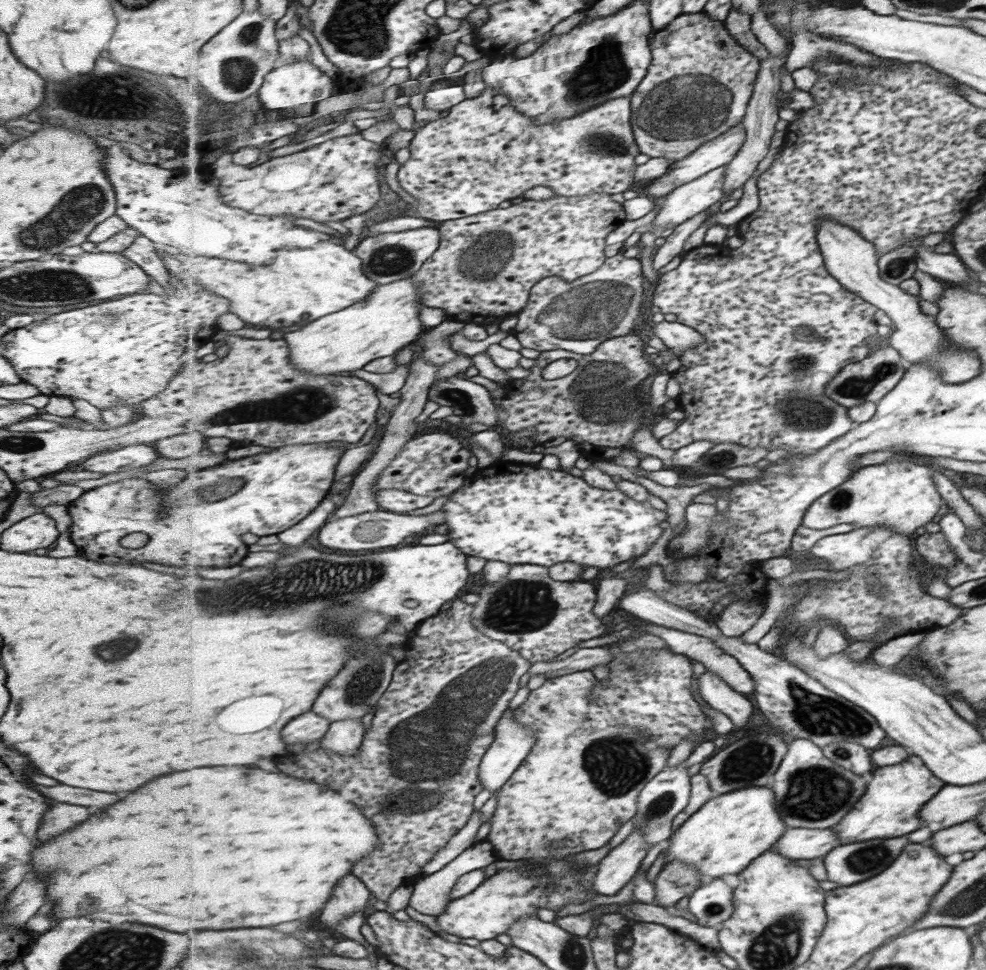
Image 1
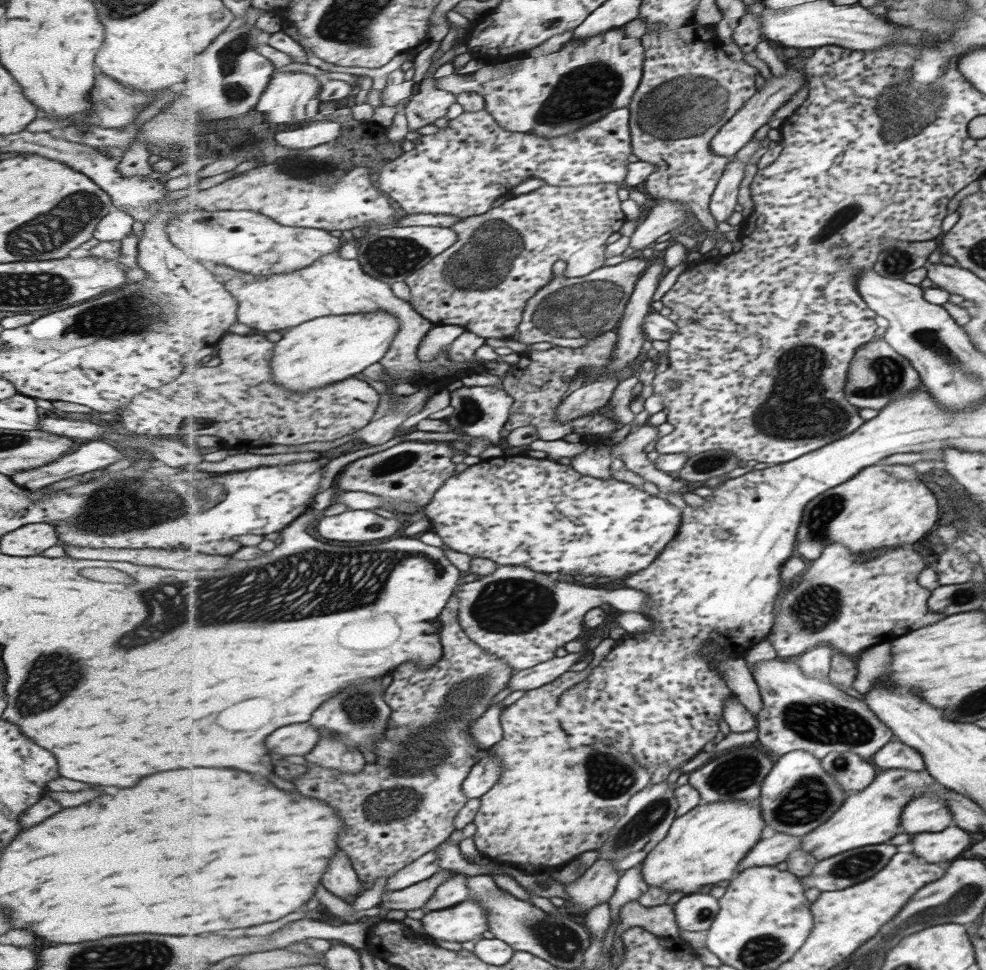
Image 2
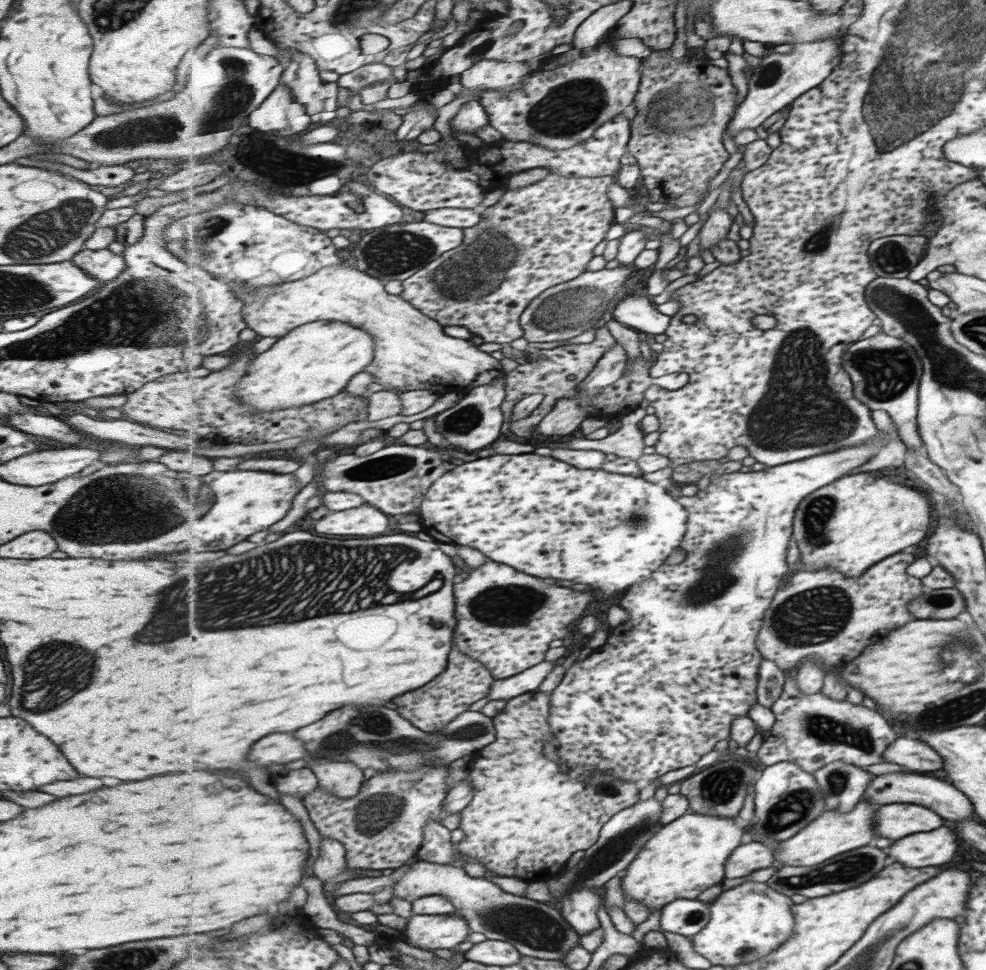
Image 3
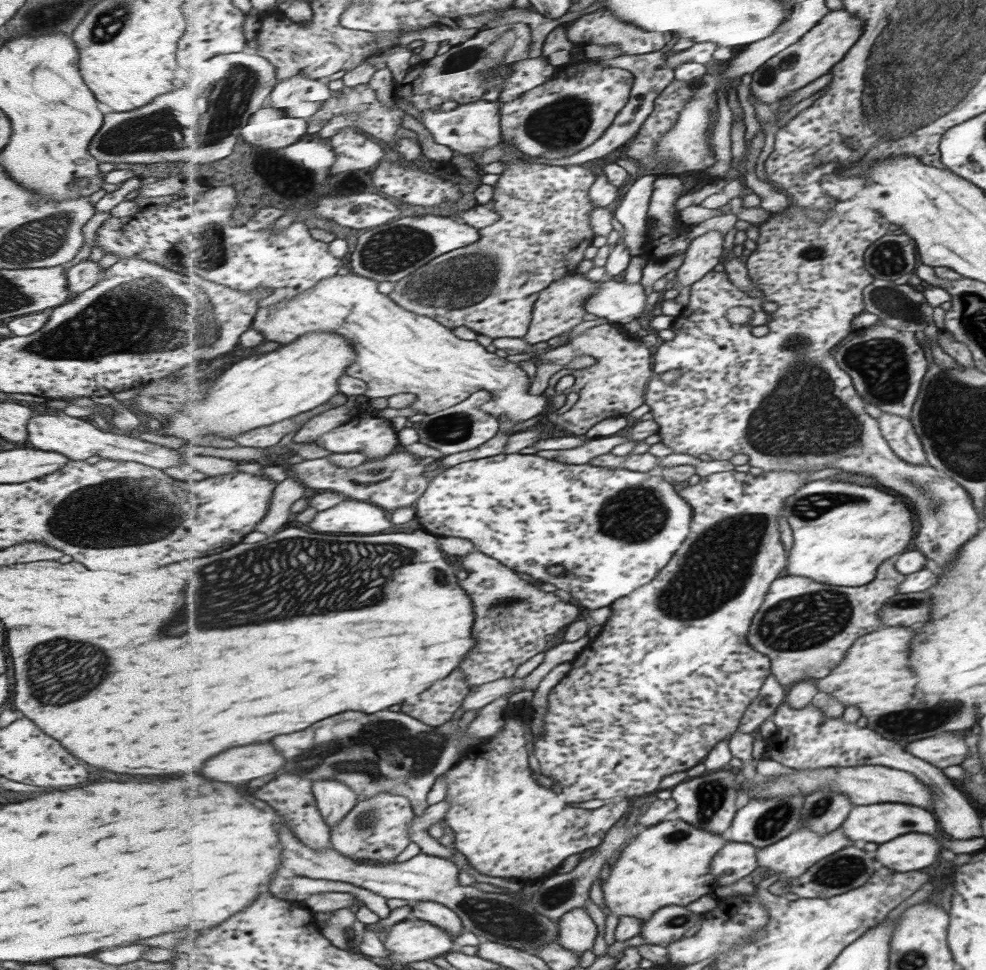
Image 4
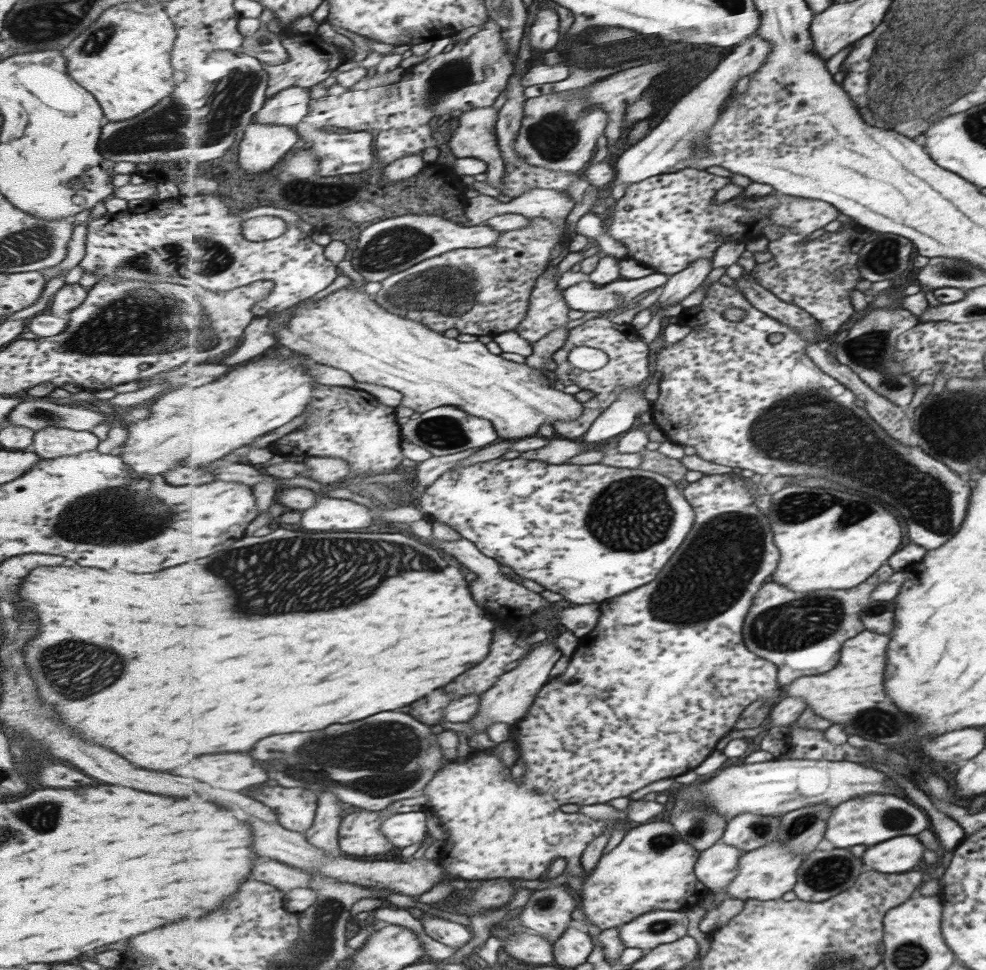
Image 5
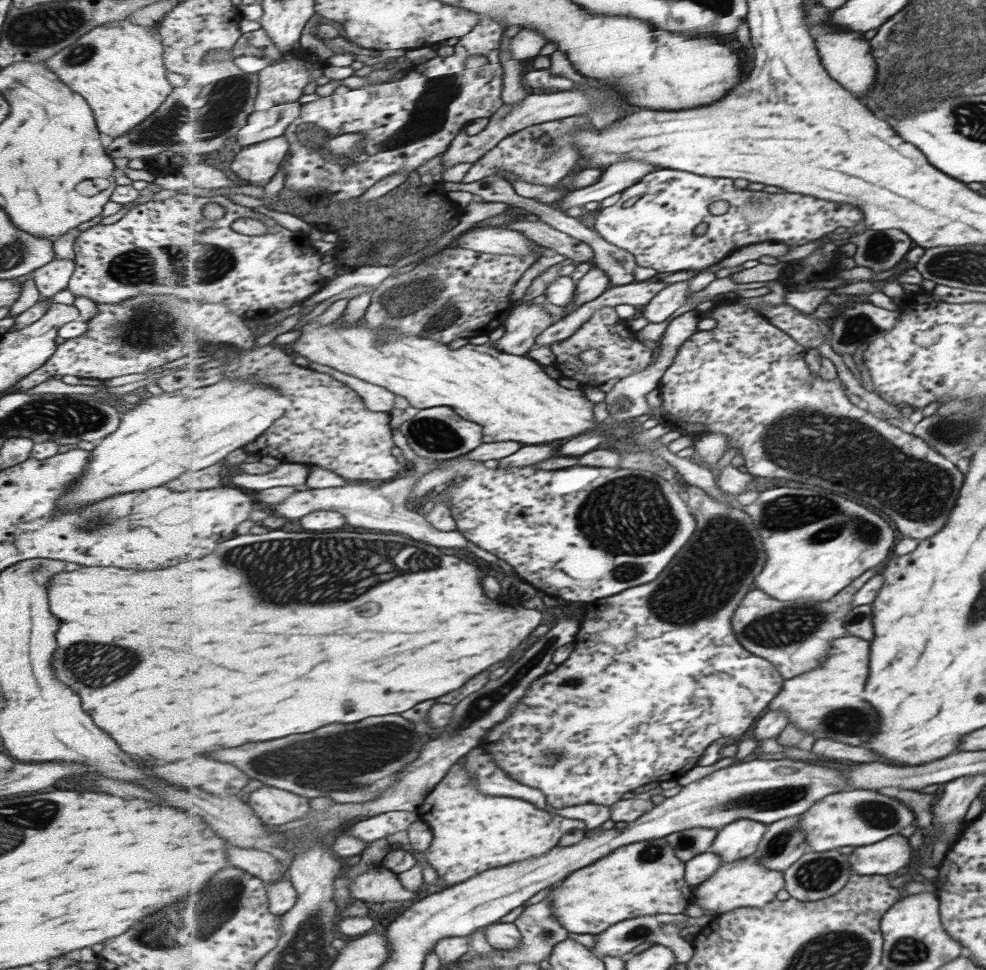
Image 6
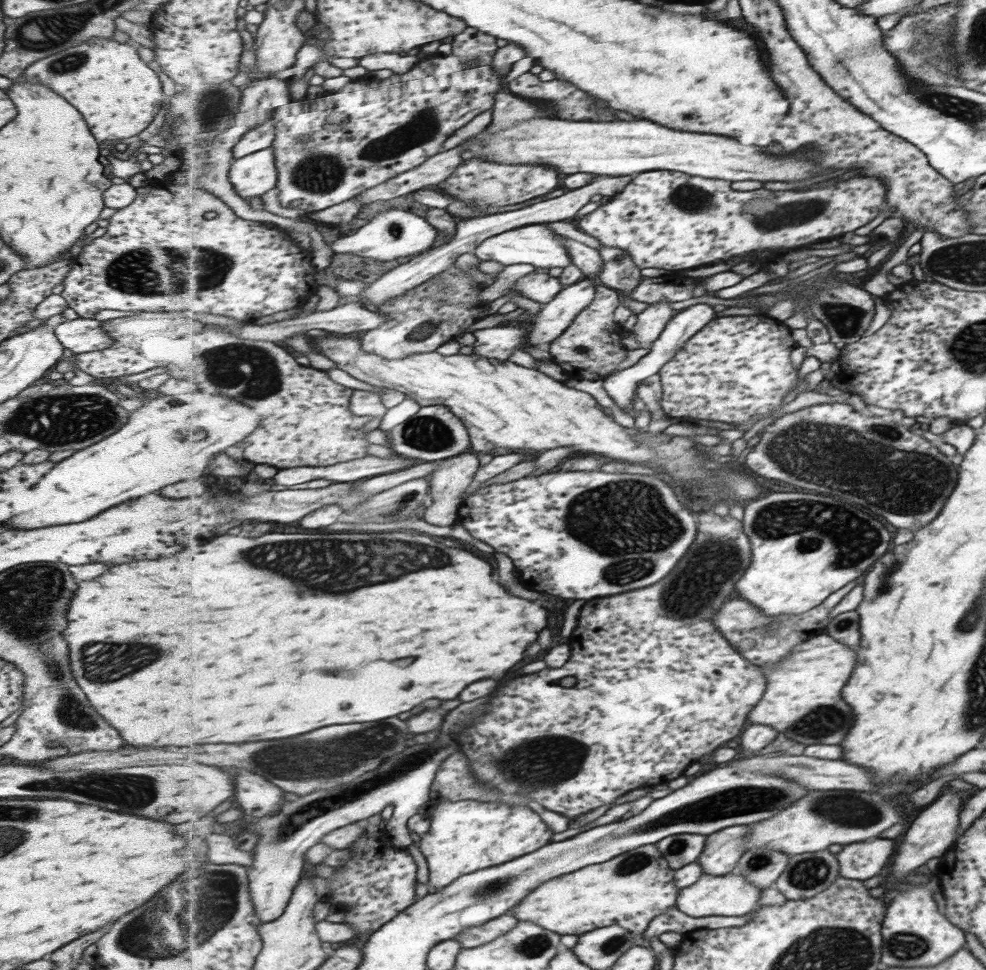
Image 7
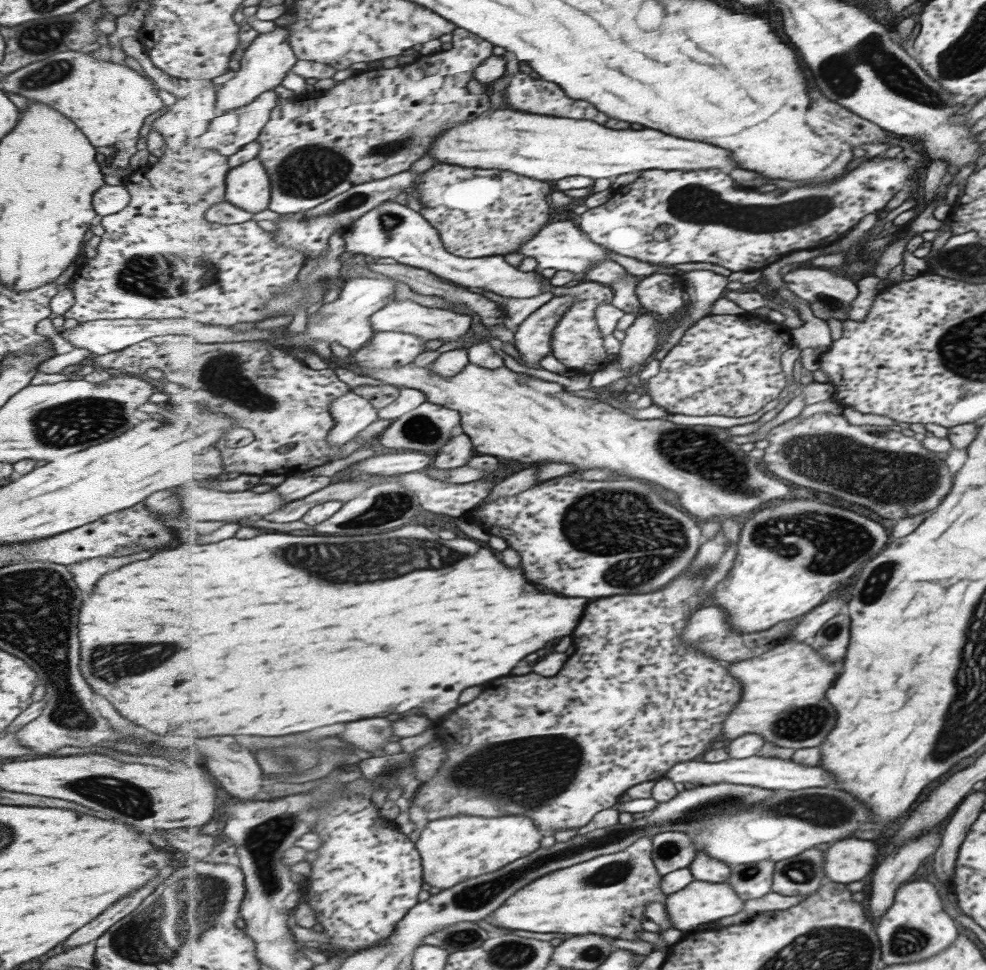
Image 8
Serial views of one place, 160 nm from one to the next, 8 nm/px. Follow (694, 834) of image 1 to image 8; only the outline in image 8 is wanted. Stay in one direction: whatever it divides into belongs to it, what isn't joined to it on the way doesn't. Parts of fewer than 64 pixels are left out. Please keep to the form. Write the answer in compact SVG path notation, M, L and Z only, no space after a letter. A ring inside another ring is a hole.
M645 837L643 839L637 840L635 844L631 845L630 848L624 851L598 856L597 858L588 860L587 862L582 862L581 864L575 864L569 868L562 868L561 870L556 870L551 874L546 874L541 878L535 880L531 884L528 884L523 890L519 890L515 896L511 896L511 900L507 904L503 904L503 908L499 908L499 912L495 912L495 922L494 926L506 928L509 930L527 930L529 932L543 932L543 934L551 934L551 932L557 932L557 934L564 935L590 935L590 934L600 934L607 937L622 938L623 940L641 940L641 932L643 932L643 916L646 915L646 908L648 904L652 902L662 902L665 903L668 899L668 894L662 889L663 875L659 874L658 868L656 867L654 861L654 841L653 837Z

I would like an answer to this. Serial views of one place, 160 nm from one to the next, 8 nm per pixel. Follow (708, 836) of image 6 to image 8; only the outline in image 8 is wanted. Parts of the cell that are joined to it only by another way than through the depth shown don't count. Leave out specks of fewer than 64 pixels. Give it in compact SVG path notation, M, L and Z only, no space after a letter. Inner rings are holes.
M670 830L656 835L653 841L654 861L663 876L690 867L697 858L698 849L689 833Z

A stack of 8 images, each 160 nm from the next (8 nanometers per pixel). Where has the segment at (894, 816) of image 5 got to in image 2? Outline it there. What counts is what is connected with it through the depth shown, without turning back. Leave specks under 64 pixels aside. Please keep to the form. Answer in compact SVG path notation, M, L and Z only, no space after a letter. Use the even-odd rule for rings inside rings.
M923 796L911 800L907 808L903 808L903 828L905 834L919 834L919 832L939 832L951 824L949 808L941 798Z

